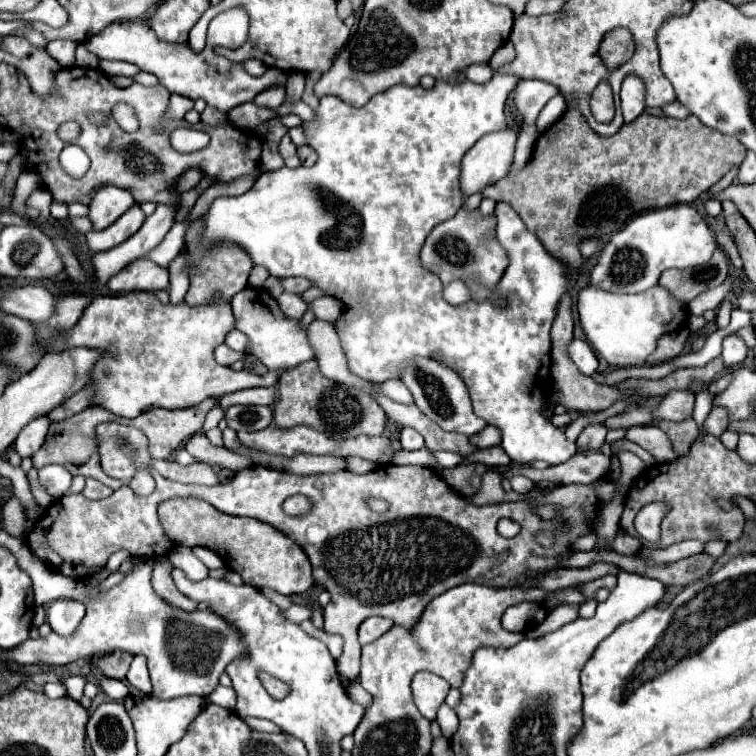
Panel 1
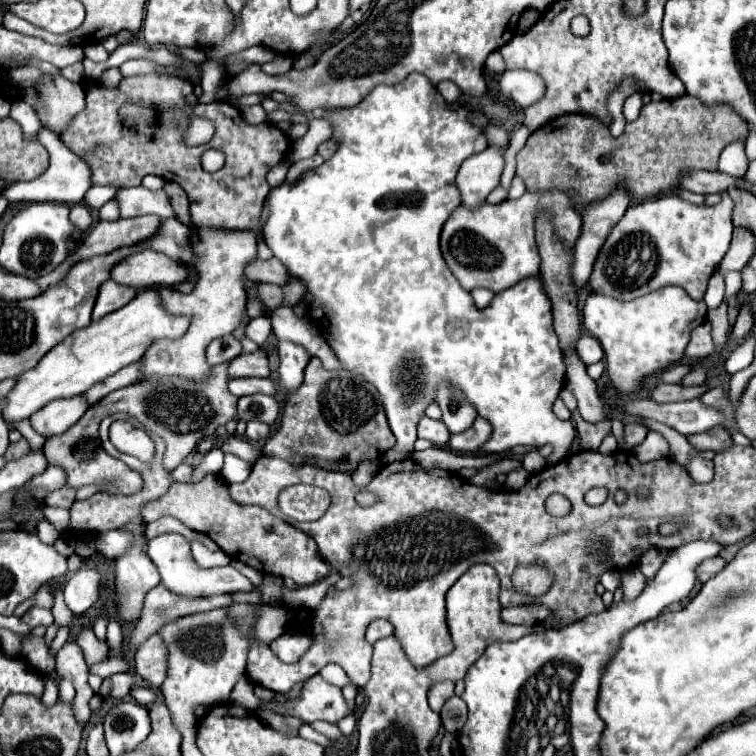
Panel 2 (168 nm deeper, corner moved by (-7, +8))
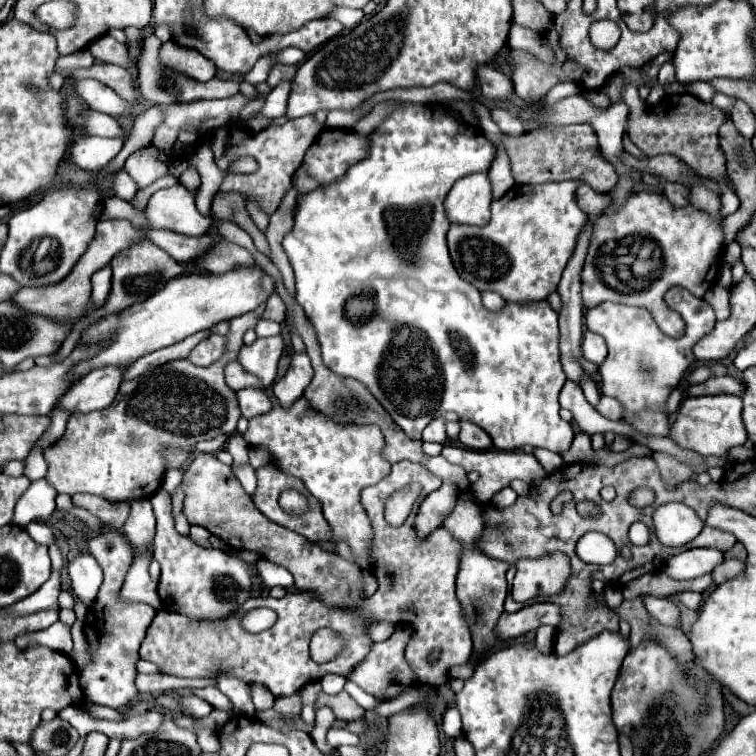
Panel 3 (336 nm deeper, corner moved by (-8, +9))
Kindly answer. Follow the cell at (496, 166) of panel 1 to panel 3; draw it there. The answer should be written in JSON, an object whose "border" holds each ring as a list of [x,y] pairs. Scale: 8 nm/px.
{"border":[[[475,173],[459,179],[445,199],[449,223],[457,225],[485,225],[491,211],[491,183],[487,173]]]}

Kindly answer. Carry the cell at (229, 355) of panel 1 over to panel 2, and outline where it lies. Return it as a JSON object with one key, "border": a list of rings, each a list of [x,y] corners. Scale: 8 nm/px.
{"border":[[[232,334],[228,336],[222,336],[218,340],[214,340],[208,350],[206,350],[206,358],[212,366],[216,364],[224,364],[224,362],[230,362],[234,360],[236,356],[242,354],[242,342],[238,338],[234,338]]]}

